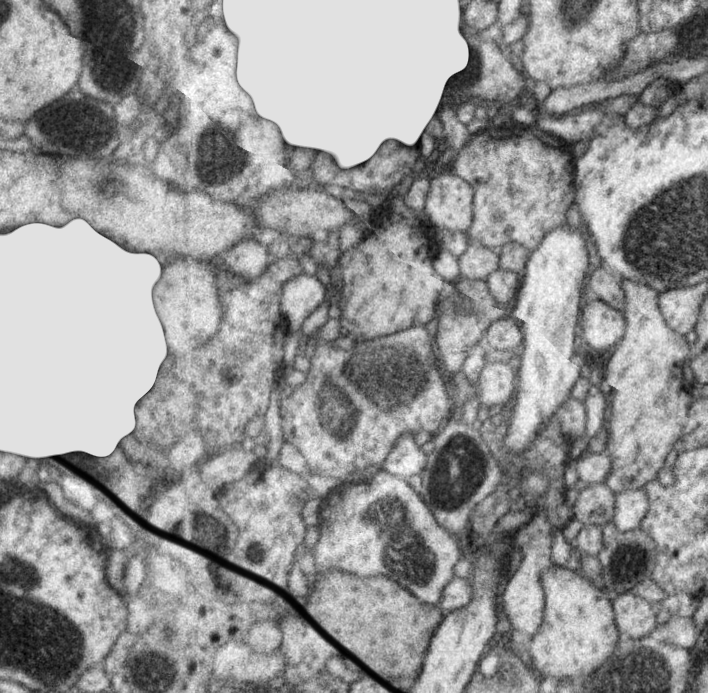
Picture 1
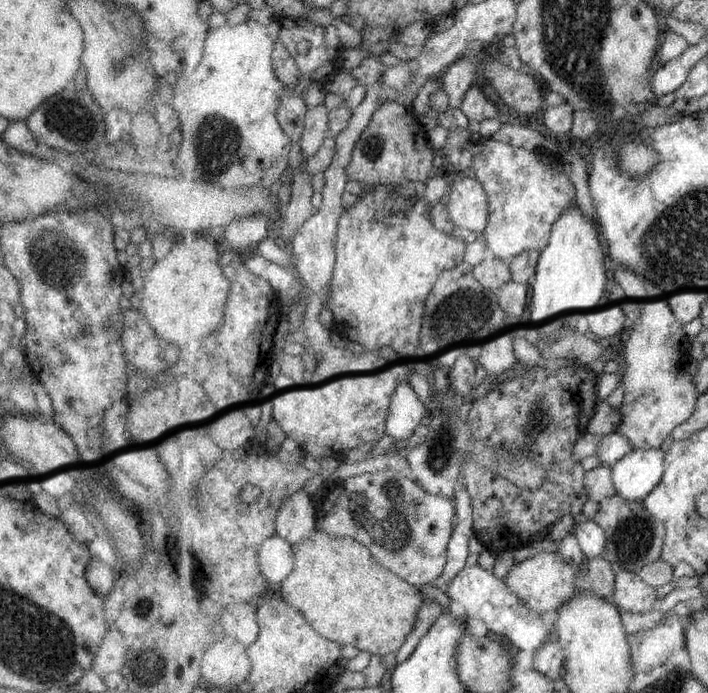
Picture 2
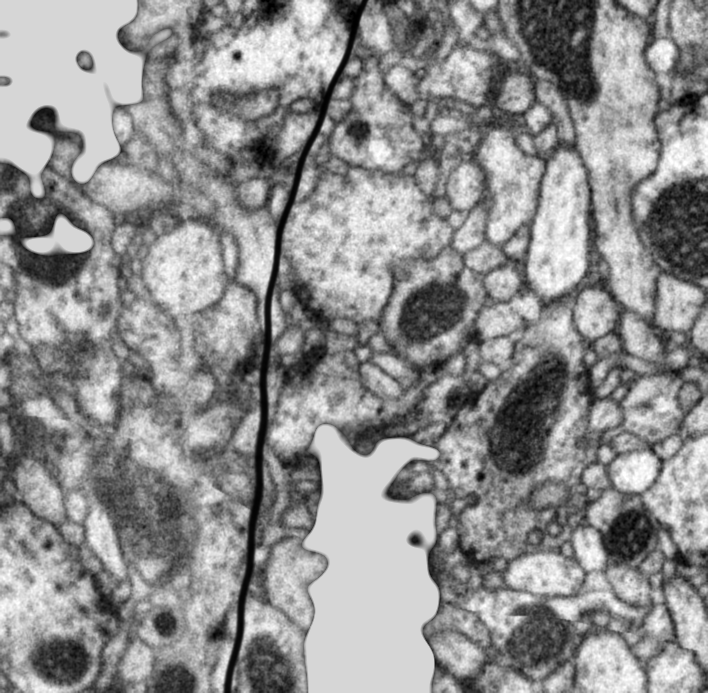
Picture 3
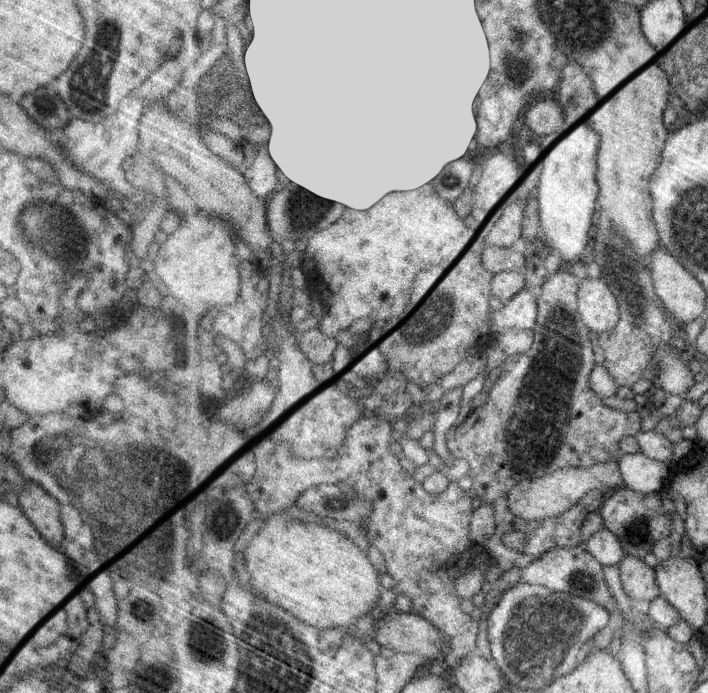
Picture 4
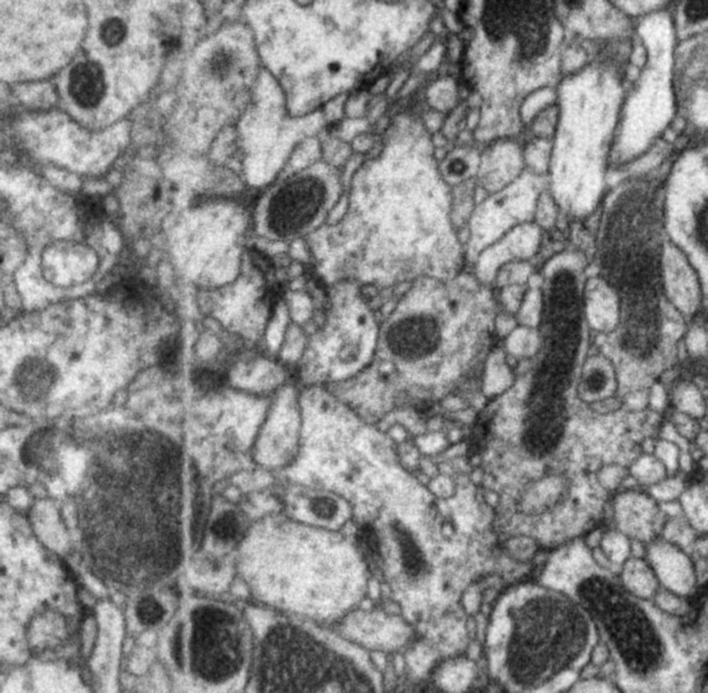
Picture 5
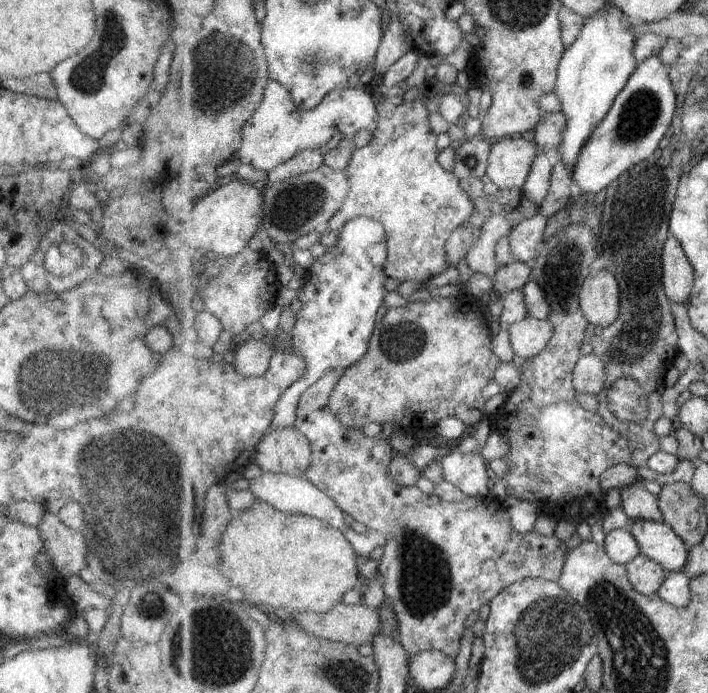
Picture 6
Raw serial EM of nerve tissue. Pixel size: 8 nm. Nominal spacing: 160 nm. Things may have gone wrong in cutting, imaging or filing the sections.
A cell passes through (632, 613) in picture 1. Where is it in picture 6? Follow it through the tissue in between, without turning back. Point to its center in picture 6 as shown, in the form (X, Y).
(647, 575)

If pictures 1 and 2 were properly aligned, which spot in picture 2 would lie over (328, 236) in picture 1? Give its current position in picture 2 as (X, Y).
(326, 237)

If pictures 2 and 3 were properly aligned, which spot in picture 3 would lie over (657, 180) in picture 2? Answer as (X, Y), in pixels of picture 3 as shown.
(643, 168)

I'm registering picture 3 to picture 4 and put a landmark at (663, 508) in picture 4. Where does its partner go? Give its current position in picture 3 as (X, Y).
(655, 507)

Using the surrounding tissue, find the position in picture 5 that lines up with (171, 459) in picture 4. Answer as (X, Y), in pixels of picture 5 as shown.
(164, 451)

